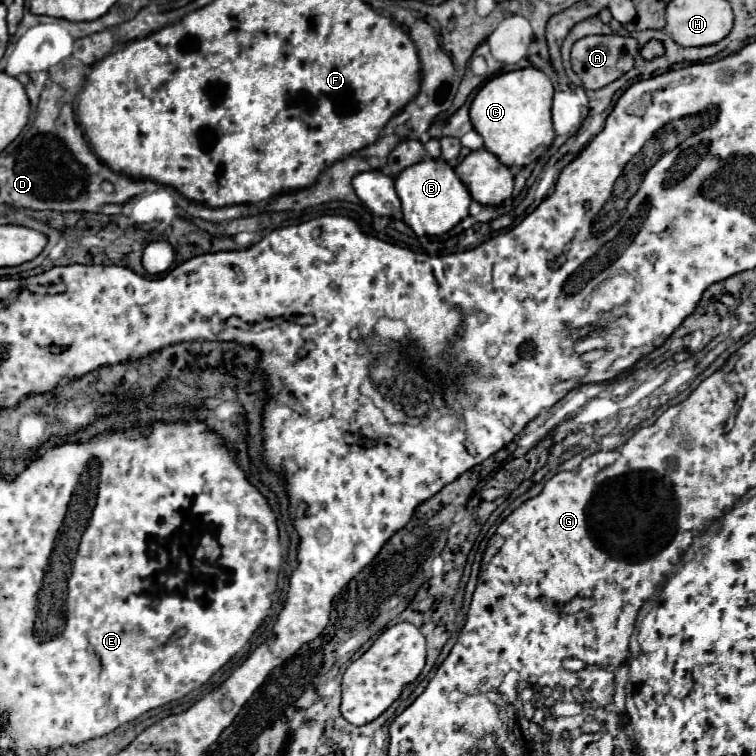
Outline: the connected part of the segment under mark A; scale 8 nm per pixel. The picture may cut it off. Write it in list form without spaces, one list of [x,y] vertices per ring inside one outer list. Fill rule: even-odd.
[[[586,36],[578,40],[572,48],[572,70],[578,74],[586,90],[598,90],[624,76],[628,70],[632,70],[638,50],[640,42],[632,36]]]

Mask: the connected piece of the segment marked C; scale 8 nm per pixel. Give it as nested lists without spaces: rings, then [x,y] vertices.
[[[538,68],[502,72],[490,78],[476,94],[470,106],[470,122],[490,150],[504,166],[524,168],[538,160],[556,138],[550,118],[554,88],[550,78]]]

